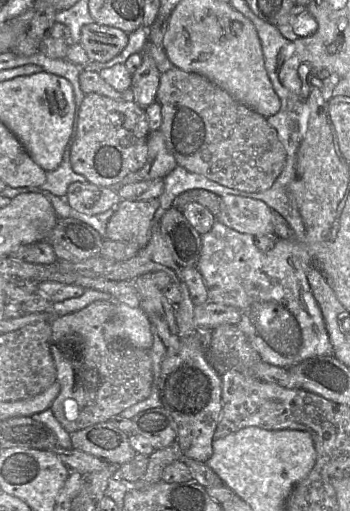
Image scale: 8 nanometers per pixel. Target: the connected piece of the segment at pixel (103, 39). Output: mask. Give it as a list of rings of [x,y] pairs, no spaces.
[[[91,23],[81,28],[79,44],[91,62],[104,63],[126,47],[128,36],[118,28]]]

